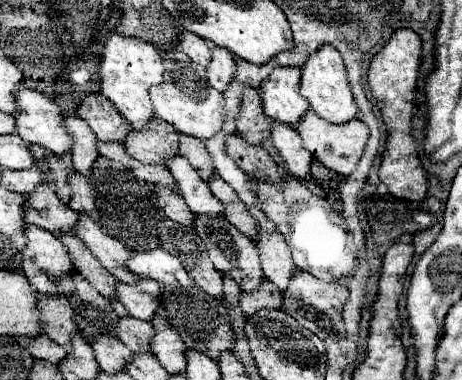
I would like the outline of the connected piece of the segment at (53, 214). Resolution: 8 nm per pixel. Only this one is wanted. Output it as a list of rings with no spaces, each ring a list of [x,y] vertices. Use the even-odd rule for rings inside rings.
[[[38,185],[34,195],[34,225],[42,227],[54,235],[60,233],[72,233],[74,225],[78,223],[76,211],[72,211],[68,205],[64,205],[54,187],[50,185]]]

